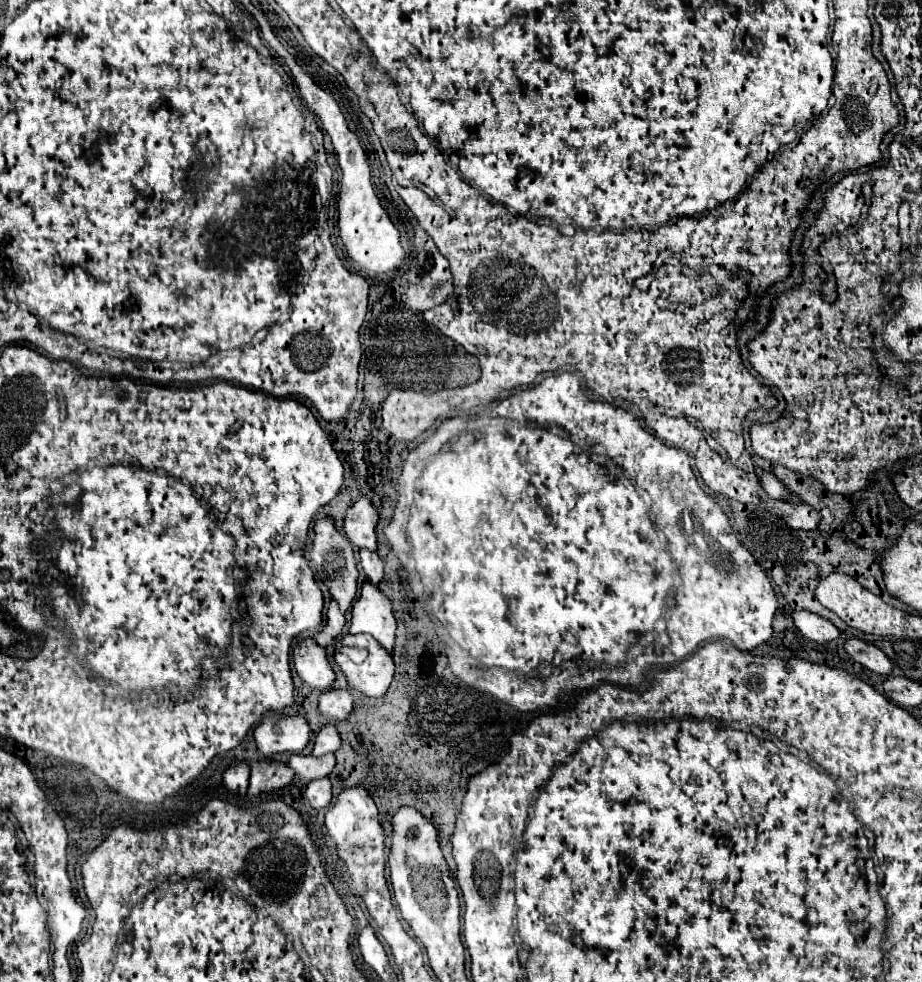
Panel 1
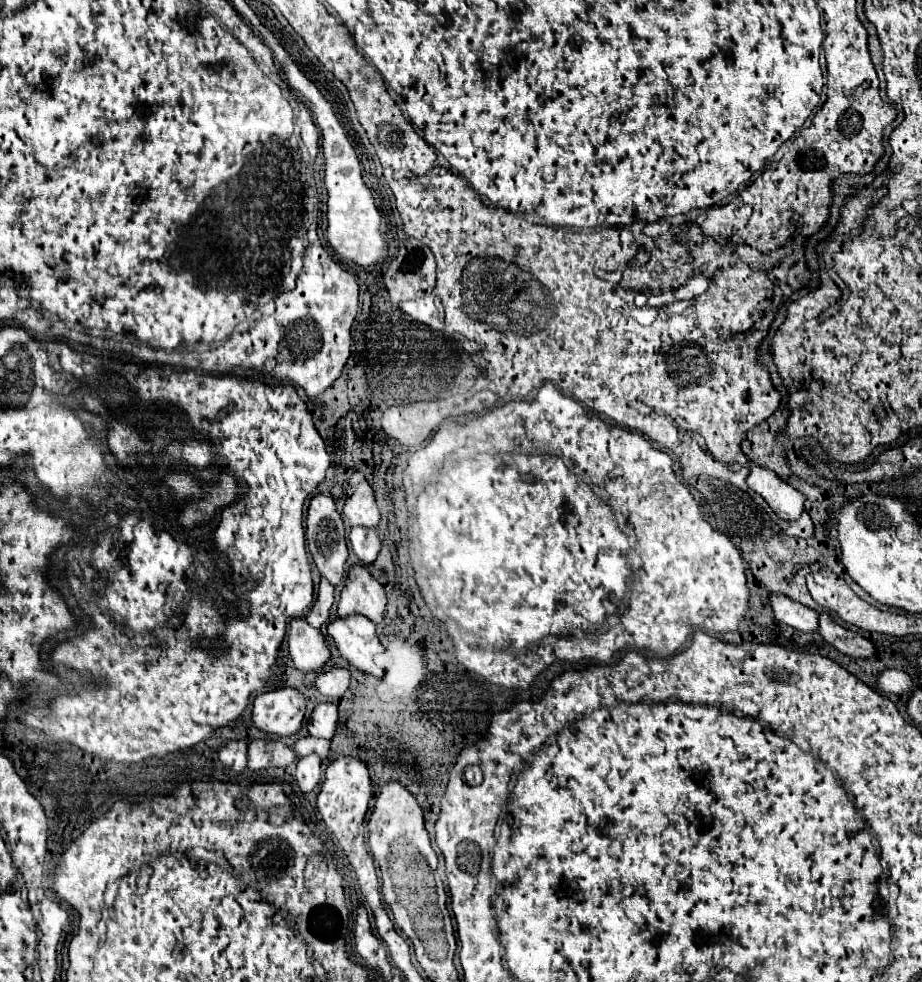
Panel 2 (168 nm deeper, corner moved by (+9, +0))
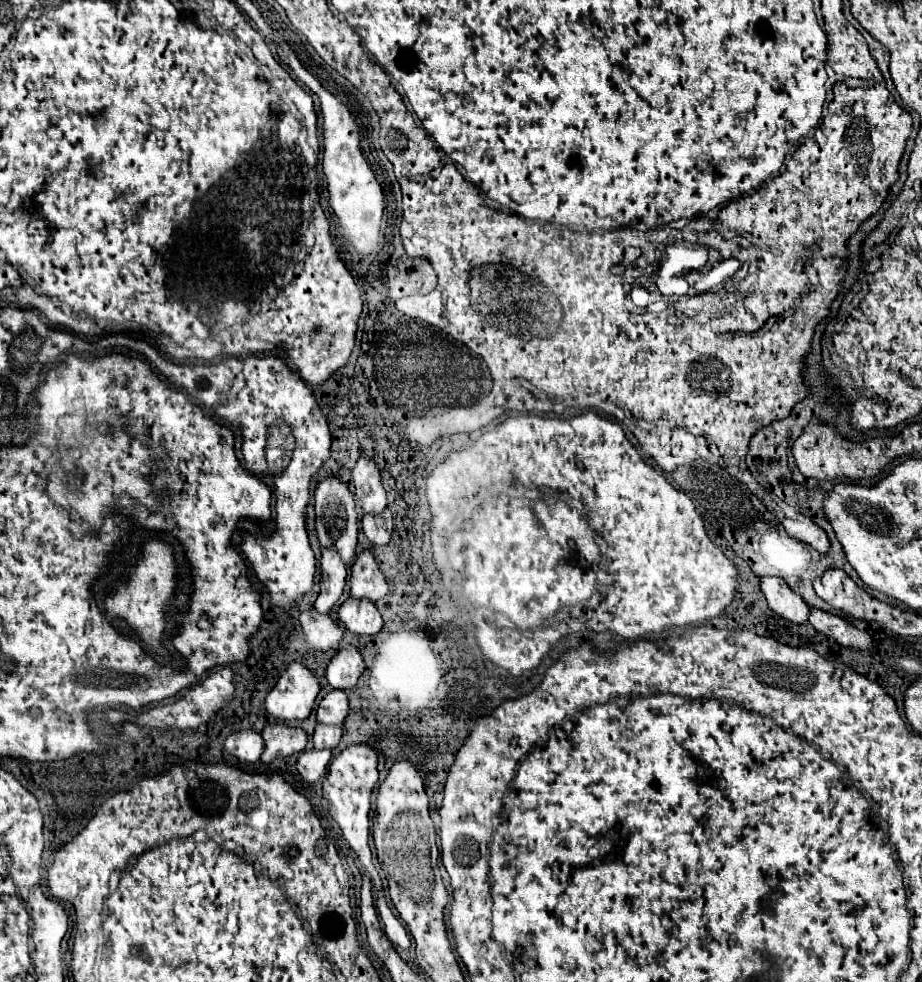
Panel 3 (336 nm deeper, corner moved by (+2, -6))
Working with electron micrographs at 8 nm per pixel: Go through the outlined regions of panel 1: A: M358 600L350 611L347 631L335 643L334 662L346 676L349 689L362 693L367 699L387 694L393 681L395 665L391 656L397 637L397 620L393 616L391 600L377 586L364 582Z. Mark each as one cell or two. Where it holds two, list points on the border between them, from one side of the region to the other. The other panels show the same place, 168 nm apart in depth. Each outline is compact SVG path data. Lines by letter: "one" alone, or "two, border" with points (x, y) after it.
A: two, border (347, 631), (350, 633), (367, 633), (390, 653)

